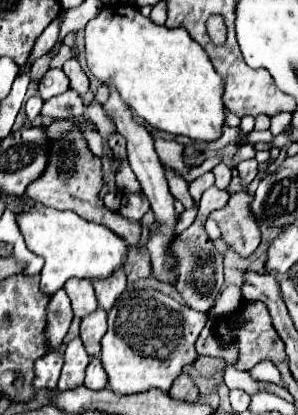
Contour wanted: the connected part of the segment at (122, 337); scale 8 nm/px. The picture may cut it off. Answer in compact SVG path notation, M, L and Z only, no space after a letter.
M127 289L109 311L109 329L101 339L101 363L115 393L143 393L153 387L169 391L181 369L197 357L195 341L209 315L193 311L159 291Z

